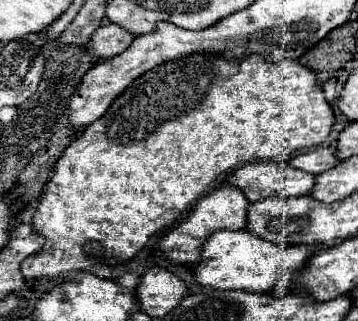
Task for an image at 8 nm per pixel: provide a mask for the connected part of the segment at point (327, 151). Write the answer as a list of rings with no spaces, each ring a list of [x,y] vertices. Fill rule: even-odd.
[[[320,146],[320,148],[314,148],[310,152],[298,154],[288,164],[292,168],[302,168],[302,170],[312,172],[312,174],[322,174],[322,172],[338,166],[338,162],[340,162],[340,158],[338,158],[334,146]]]

